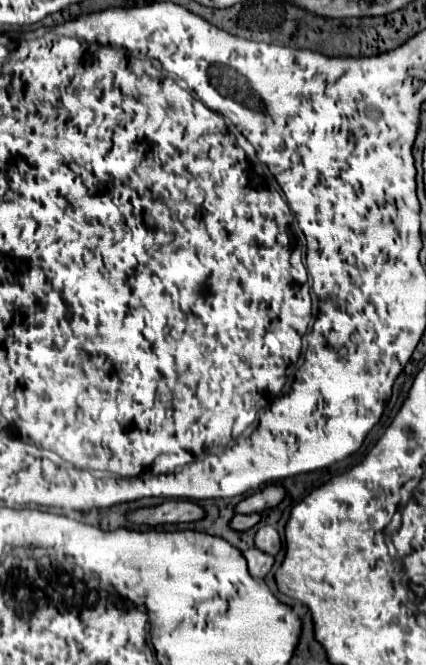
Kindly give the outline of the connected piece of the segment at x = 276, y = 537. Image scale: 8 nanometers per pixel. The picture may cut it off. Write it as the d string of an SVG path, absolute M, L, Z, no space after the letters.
M262 526L256 532L256 546L272 556L276 556L282 550L282 536L274 526Z

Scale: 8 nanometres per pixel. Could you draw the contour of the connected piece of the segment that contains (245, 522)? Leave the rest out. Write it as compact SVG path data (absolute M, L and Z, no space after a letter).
M236 514L234 520L232 520L232 526L234 526L236 530L248 530L248 528L252 528L254 524L258 524L260 518L262 518L260 514Z

